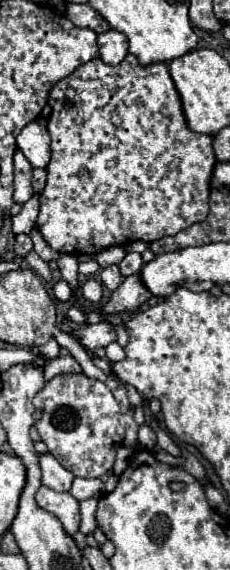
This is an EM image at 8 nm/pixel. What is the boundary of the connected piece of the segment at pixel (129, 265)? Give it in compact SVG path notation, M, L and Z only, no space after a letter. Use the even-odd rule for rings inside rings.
M130 252L130 254L126 254L126 258L120 262L120 270L122 270L124 276L138 274L140 268L142 268L142 264L144 264L144 262L142 262L142 256L136 254L136 252ZM132 268L134 268L134 272L132 272Z

